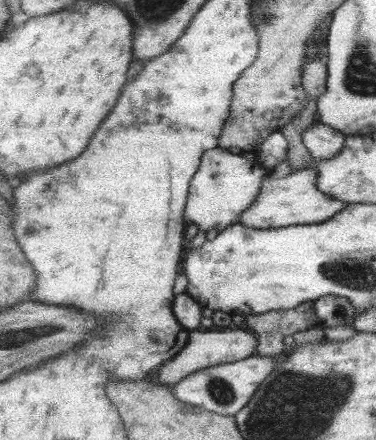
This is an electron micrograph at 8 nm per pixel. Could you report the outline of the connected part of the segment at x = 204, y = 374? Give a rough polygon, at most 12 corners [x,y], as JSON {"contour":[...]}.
{"contour":[[255,354],[171,387],[184,403],[236,417],[279,364]]}

